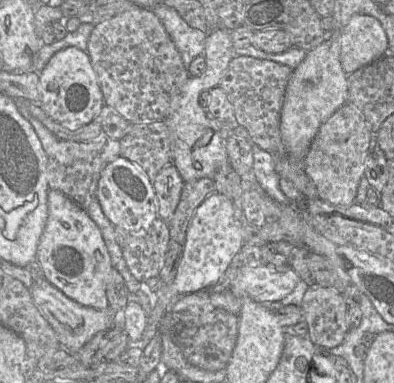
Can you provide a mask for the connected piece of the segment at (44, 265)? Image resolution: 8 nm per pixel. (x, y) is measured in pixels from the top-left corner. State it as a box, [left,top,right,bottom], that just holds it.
[37,189,113,309]

